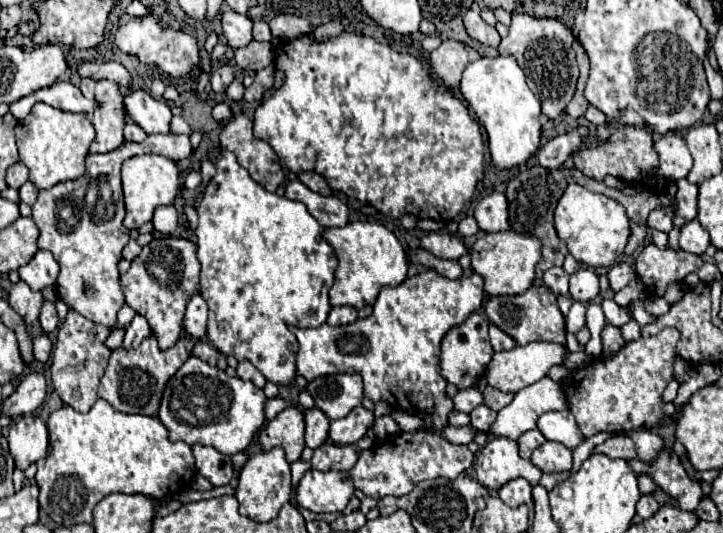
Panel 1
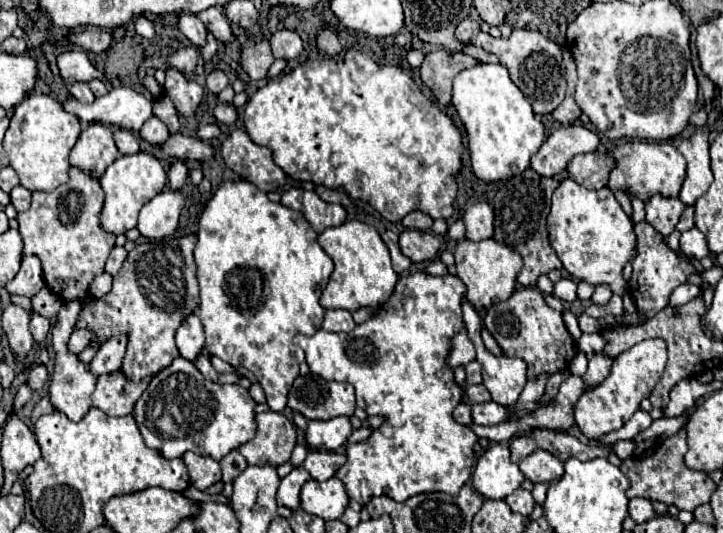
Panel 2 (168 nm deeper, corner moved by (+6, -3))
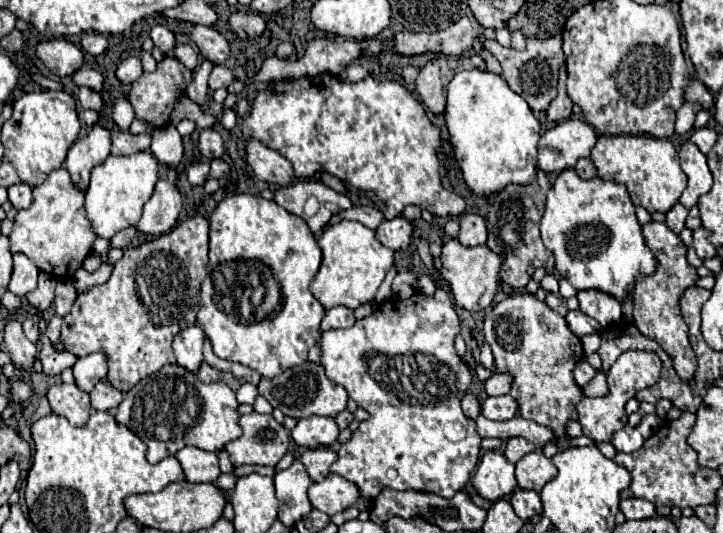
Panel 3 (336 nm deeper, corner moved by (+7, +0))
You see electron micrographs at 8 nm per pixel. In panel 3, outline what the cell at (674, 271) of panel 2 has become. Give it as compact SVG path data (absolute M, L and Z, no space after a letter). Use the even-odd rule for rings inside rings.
M661 222L645 224L643 226L643 236L647 240L647 246L653 250L659 266L657 266L655 274L641 276L637 280L635 300L633 300L635 326L643 336L659 342L659 346L671 356L677 376L683 382L689 382L689 380L693 380L693 374L697 370L697 356L695 356L693 348L689 344L689 338L687 338L689 328L687 328L687 324L681 316L679 298L683 296L683 292L689 286L693 286L699 280L699 276L697 276L697 270L687 262L687 246L665 224L661 224Z

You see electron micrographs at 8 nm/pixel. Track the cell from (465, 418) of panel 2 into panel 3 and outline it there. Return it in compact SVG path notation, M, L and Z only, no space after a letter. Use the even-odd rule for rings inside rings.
M465 394L465 398L463 398L463 402L461 402L461 406L463 406L463 412L471 418L471 420L475 420L479 414L481 414L481 408L479 408L479 400L477 400L477 396L473 396L473 394Z

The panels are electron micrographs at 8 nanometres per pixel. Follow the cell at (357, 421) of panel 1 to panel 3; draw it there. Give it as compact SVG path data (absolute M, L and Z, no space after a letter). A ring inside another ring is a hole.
M309 416L297 422L295 430L291 430L291 438L295 438L295 444L305 448L319 448L319 446L331 446L339 436L339 428L333 418L323 416Z

